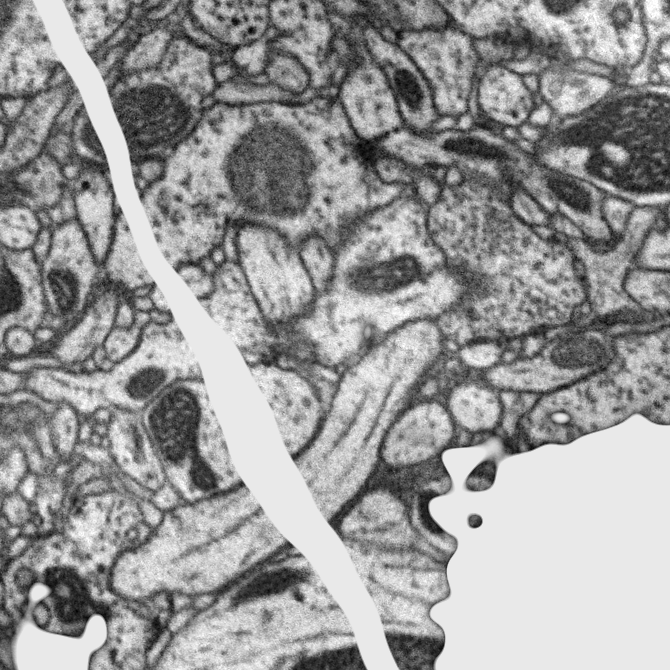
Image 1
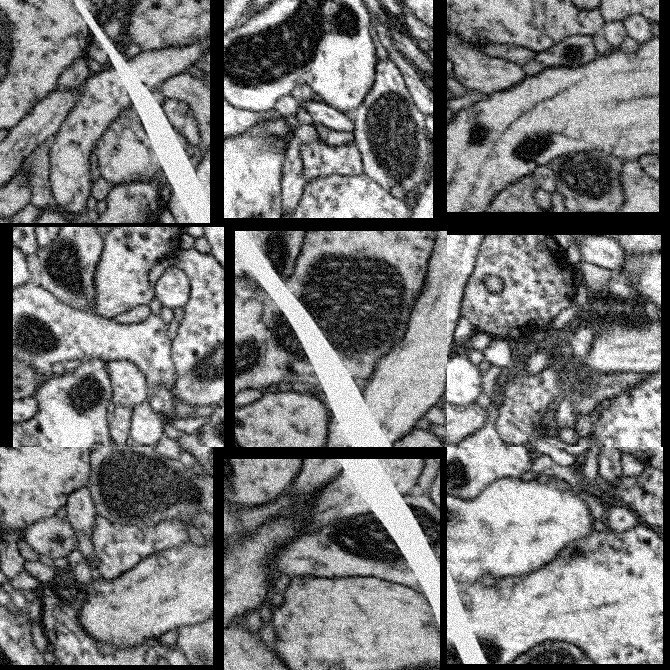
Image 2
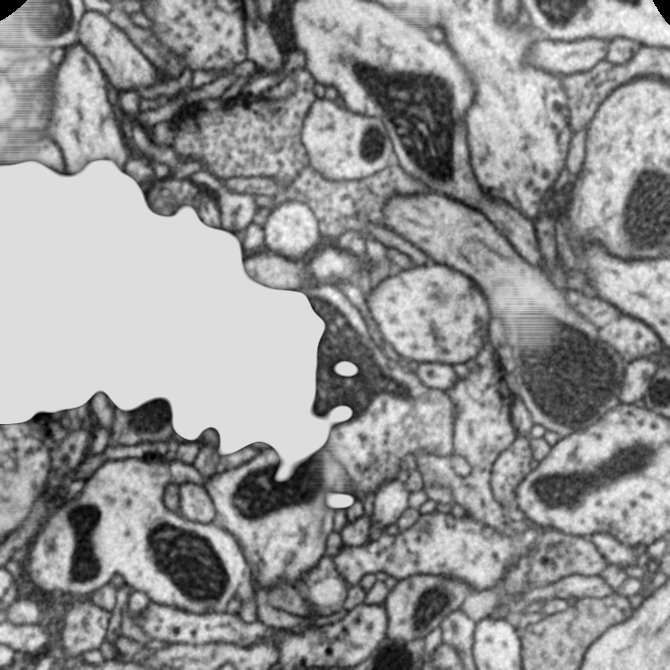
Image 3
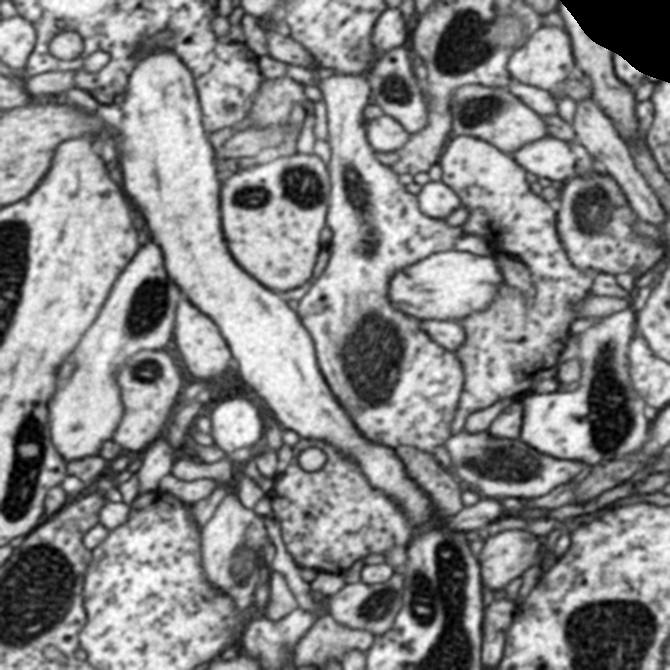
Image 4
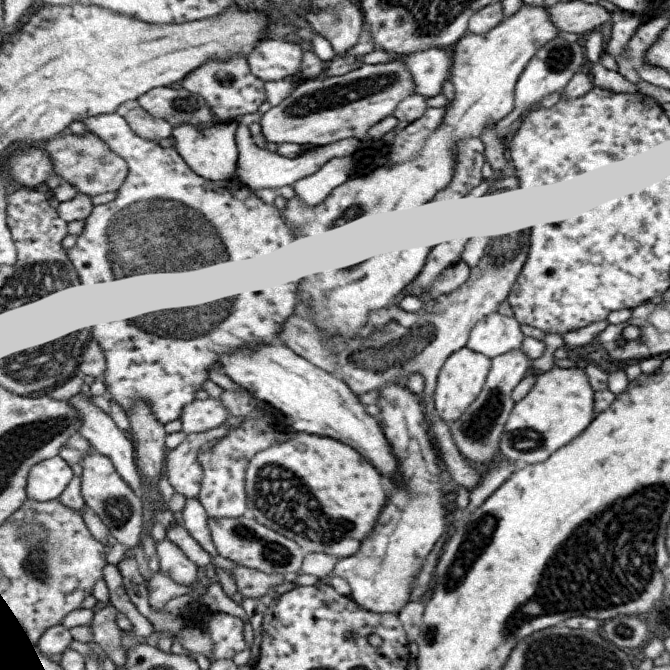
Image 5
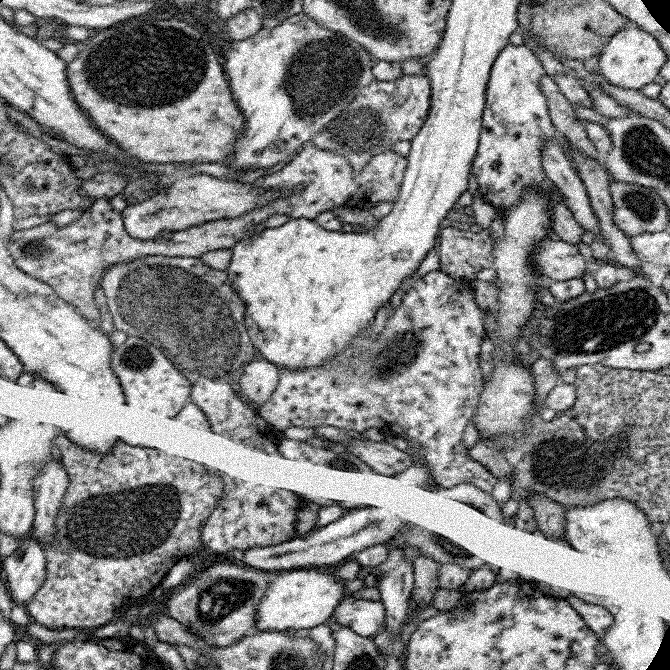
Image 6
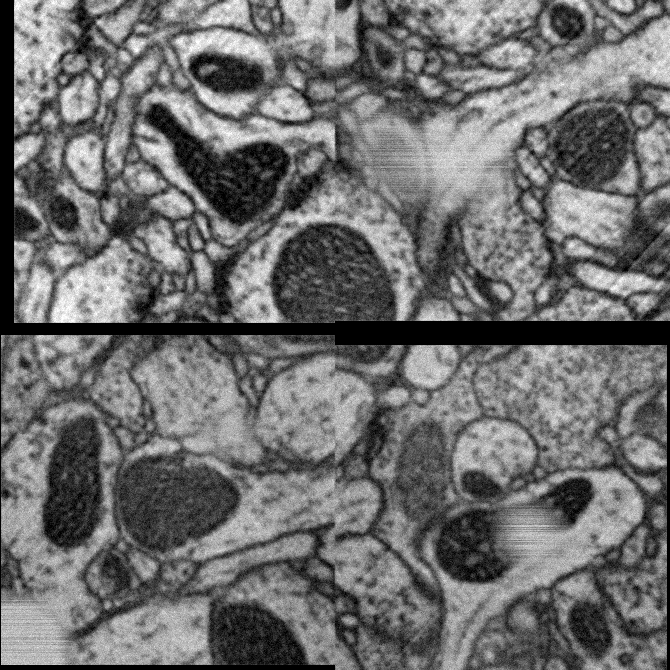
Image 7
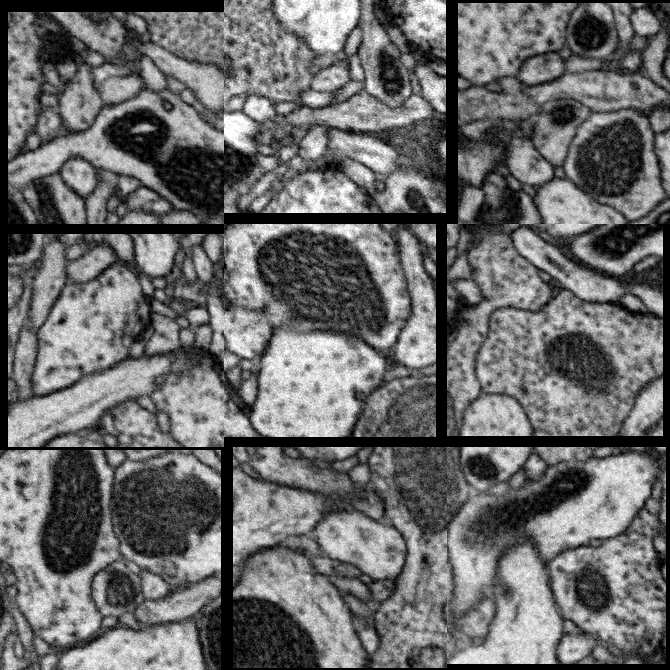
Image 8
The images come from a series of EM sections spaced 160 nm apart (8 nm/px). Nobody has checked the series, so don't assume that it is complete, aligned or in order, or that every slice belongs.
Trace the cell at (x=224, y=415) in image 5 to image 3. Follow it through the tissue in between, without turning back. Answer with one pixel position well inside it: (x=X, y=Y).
(x=392, y=498)

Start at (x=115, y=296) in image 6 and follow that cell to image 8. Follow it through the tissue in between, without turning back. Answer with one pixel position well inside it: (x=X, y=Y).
(x=421, y=464)

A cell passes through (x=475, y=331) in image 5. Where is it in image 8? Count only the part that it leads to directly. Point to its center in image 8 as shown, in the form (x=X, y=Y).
(x=422, y=344)

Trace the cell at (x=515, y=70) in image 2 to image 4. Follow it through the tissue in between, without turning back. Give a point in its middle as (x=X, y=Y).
(x=508, y=554)

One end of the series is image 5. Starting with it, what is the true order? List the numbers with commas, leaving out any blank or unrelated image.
5, 1, 4, 2, 3, 7, 8, 6

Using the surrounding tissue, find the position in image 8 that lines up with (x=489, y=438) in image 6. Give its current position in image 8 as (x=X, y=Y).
(x=324, y=135)

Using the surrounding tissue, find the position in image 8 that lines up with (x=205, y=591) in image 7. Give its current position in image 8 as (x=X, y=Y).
(x=201, y=600)

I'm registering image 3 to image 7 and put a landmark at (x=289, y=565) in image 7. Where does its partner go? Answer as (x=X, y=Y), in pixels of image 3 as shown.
(x=557, y=242)

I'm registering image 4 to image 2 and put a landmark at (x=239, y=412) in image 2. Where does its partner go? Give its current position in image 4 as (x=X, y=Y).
(x=314, y=221)

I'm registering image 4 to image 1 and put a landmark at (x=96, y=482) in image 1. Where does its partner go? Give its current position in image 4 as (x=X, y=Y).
(x=266, y=78)

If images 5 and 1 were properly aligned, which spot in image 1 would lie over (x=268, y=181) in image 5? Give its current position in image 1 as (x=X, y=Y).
(x=396, y=185)

